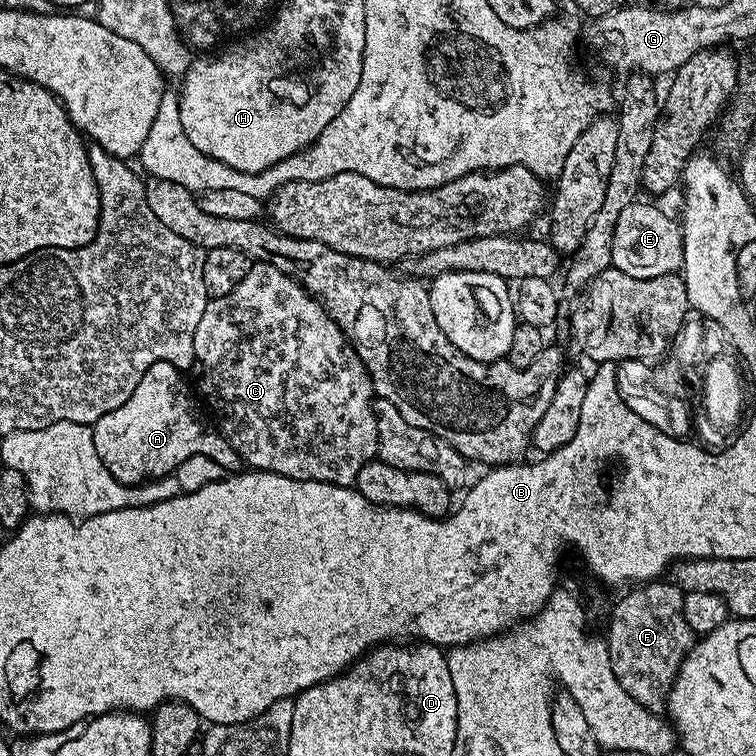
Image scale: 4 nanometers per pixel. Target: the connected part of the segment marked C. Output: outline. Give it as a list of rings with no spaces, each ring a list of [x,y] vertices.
[[[253,263],[250,274],[246,274],[246,278],[242,278],[242,282],[238,282],[238,286],[230,290],[230,294],[209,299],[206,310],[196,321],[196,329],[192,331],[192,355],[198,368],[200,364],[200,384],[220,415],[218,431],[228,439],[229,449],[233,453],[237,452],[248,463],[245,465],[249,469],[282,474],[295,480],[317,480],[350,488],[355,485],[358,470],[362,470],[362,466],[377,455],[378,426],[372,379],[362,358],[358,358],[355,348],[344,337],[344,332],[337,326],[336,320],[330,318],[330,314],[318,303],[316,297],[311,296],[299,282],[282,274],[282,270],[274,270],[274,266],[269,264]]]

